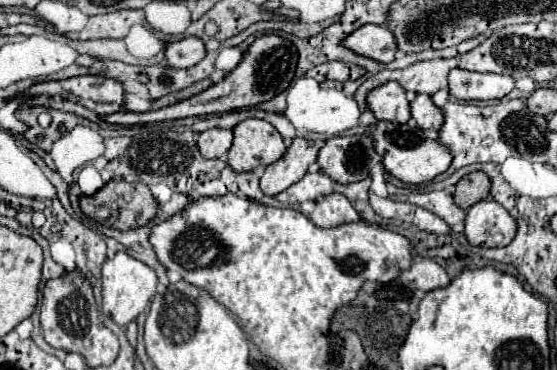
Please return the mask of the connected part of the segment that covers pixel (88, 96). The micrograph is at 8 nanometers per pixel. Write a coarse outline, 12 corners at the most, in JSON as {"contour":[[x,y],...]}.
{"contour":[[100,74],[38,82],[26,96],[60,94],[100,116],[124,110],[122,82]]}

